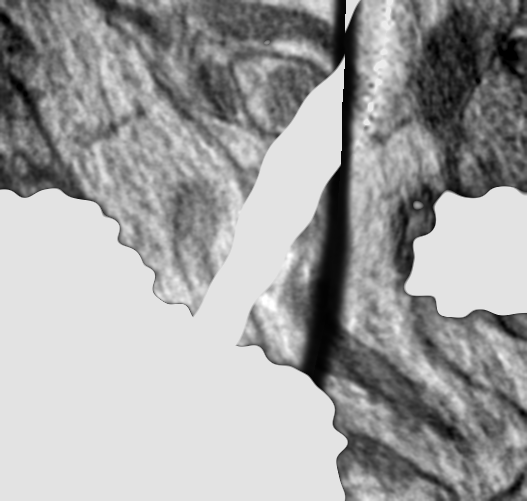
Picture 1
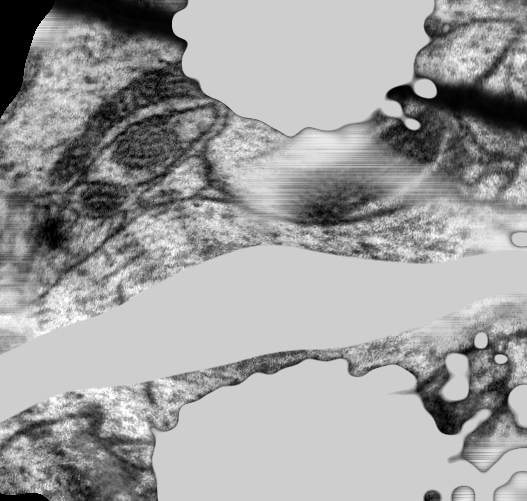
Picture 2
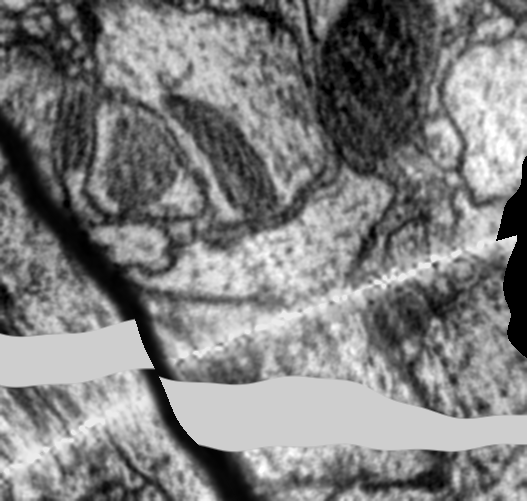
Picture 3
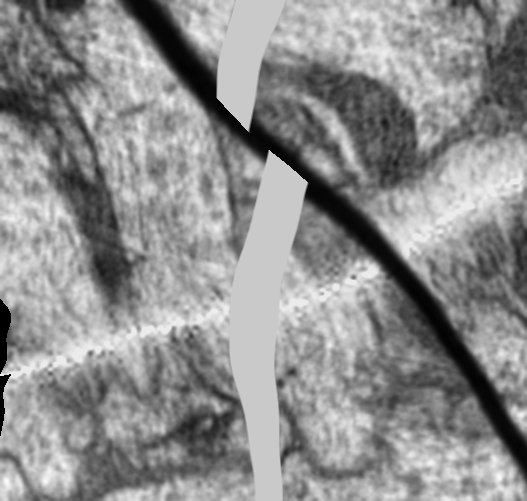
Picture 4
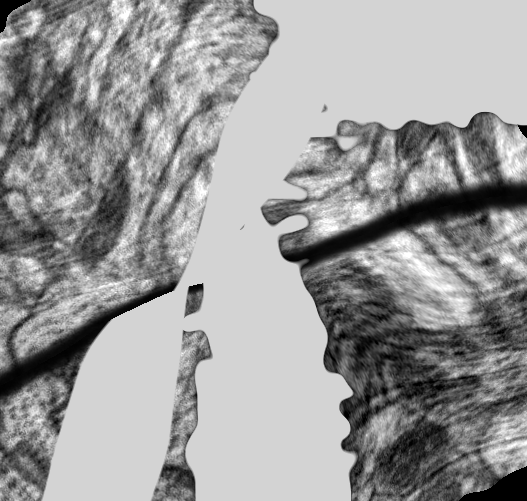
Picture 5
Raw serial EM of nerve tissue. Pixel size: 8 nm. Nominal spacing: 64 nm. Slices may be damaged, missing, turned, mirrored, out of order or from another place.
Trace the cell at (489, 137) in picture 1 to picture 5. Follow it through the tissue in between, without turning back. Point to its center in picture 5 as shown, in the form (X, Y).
(466, 388)

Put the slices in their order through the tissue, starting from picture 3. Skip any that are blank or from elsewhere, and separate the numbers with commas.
3, 4, 2, 1, 5

